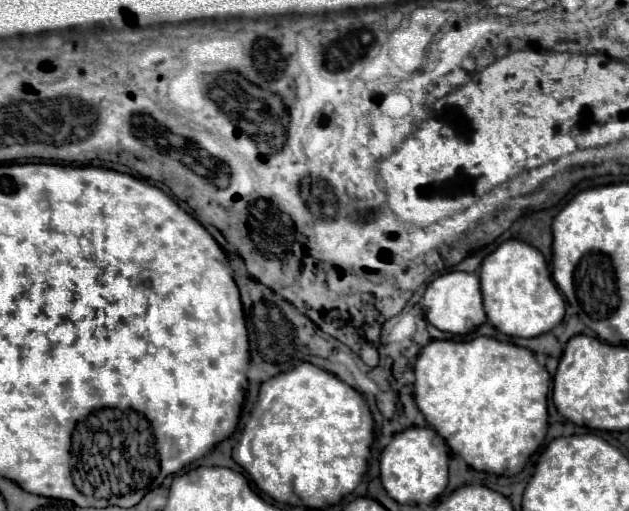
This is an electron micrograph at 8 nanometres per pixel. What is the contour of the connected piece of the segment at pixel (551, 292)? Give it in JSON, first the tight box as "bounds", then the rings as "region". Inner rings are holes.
{"bounds":[481,240,565,338],"region":[[[507,240],[481,264],[481,294],[489,322],[503,334],[515,338],[535,338],[555,328],[565,316],[565,302],[555,288],[543,254],[521,242]]]}

